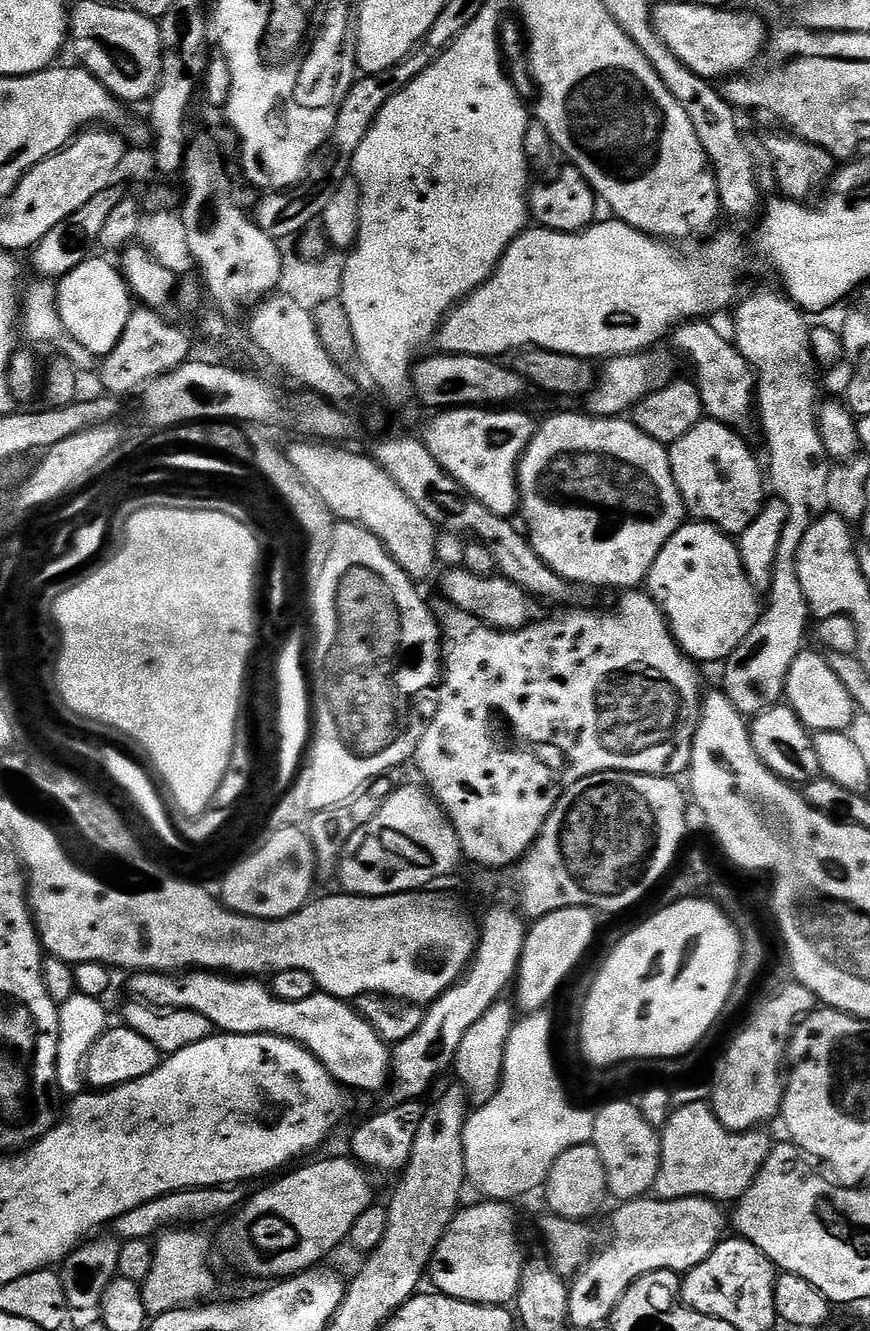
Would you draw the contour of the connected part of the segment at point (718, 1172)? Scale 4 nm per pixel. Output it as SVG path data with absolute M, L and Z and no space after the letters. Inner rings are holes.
M707 1103L681 1104L673 1107L668 1114L668 1122L659 1133L660 1169L656 1175L655 1195L661 1200L685 1200L691 1196L702 1196L706 1200L717 1202L735 1202L746 1194L754 1178L762 1170L766 1158L772 1152L774 1140L767 1136L767 1131L731 1132L712 1113Z

